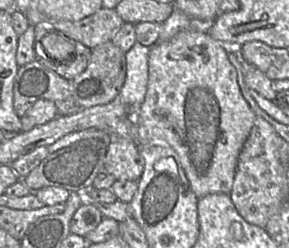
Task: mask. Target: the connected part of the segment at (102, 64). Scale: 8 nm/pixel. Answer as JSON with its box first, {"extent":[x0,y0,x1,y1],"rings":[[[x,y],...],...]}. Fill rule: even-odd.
{"extent":[70,41,125,109],"rings":[[[106,41],[91,50],[85,70],[70,81],[72,94],[81,109],[105,105],[117,97],[125,78],[125,53]]]}

